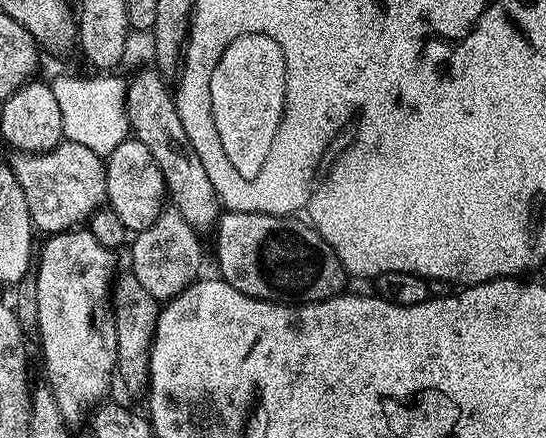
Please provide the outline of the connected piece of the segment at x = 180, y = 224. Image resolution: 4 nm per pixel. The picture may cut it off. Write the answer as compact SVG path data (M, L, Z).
M175 210L161 212L154 226L146 226L146 230L135 233L130 244L130 270L138 278L138 282L142 282L146 290L150 290L157 302L171 300L183 288L189 288L201 275L200 240L196 236L199 236L197 229L192 228L184 215Z

